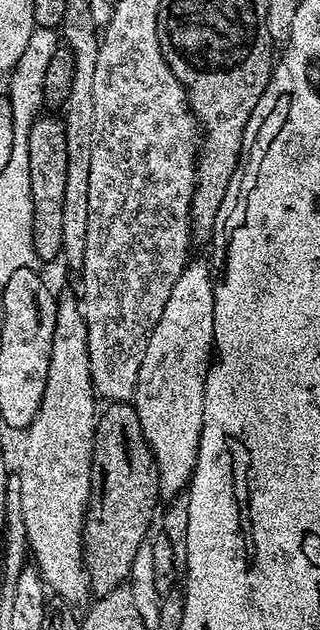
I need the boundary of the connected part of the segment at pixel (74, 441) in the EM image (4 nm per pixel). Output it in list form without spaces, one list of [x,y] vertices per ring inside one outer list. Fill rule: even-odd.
[[[60,293],[57,298],[57,324],[53,332],[53,352],[49,356],[49,376],[45,380],[45,396],[33,424],[22,435],[23,459],[17,473],[21,480],[21,512],[30,555],[43,579],[46,589],[56,599],[72,608],[83,608],[92,597],[91,581],[83,557],[83,521],[87,515],[87,501],[91,495],[91,457],[95,443],[97,395],[91,383],[87,325],[83,319],[81,302],[71,294]]]

